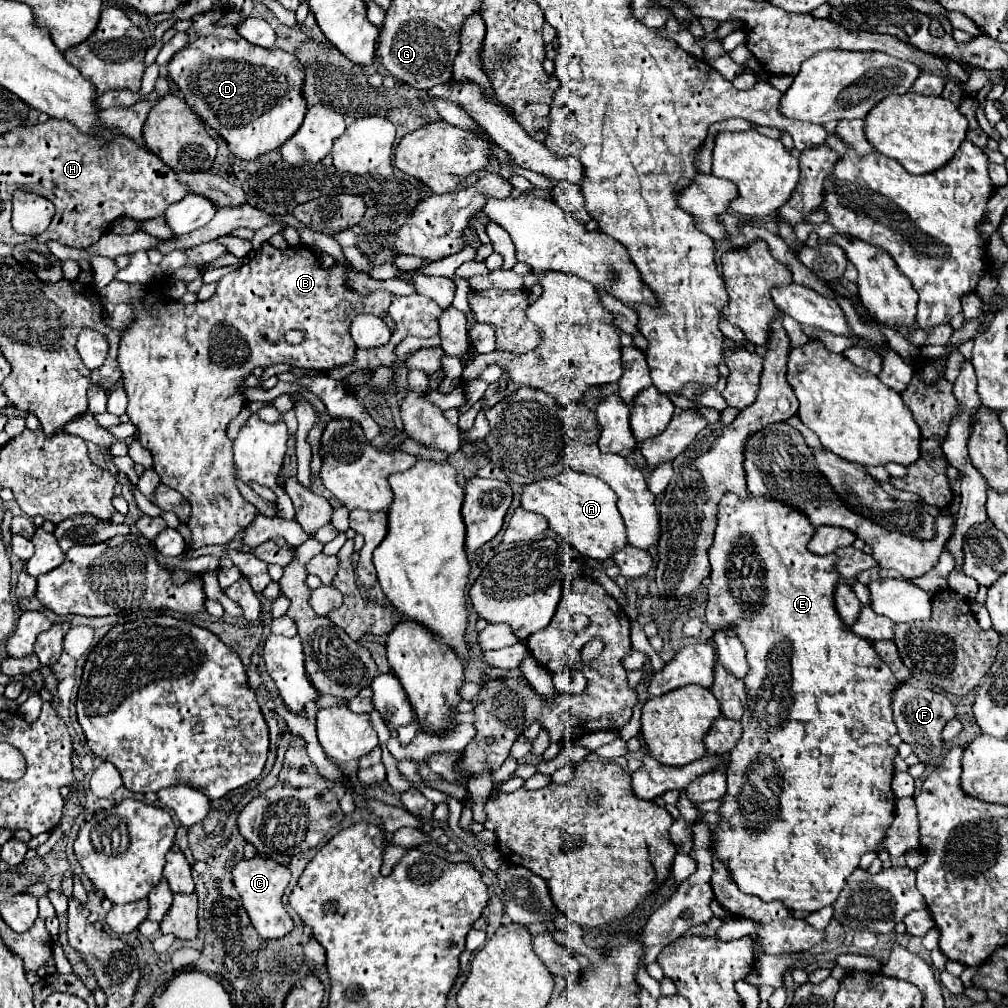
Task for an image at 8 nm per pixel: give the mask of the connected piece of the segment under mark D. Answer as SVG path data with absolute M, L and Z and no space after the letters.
M207 11L193 17L193 27L187 31L189 45L175 53L175 57L169 61L169 77L177 83L189 107L193 107L193 111L209 127L225 137L233 155L237 155L239 159L255 159L267 151L279 149L301 127L307 111L301 93L305 71L295 55L279 49L255 47L243 37L235 35L235 27L217 27L215 23L221 17L223 13L219 11Z

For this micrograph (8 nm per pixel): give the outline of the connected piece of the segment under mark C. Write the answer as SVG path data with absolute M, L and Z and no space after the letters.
M261 857L243 859L233 867L233 883L241 895L243 907L253 927L263 939L281 939L293 931L293 919L289 917L289 913L283 909L283 903L281 903L281 897L289 879L291 879L289 869L271 859L261 859Z

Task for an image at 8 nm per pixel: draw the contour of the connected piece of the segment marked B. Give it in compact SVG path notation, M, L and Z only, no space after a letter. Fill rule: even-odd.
M265 243L251 263L231 271L229 277L225 275L219 279L217 291L207 301L187 304L171 297L161 297L151 305L145 297L133 297L129 301L135 311L135 319L123 329L117 353L123 387L129 397L127 415L139 429L139 443L151 451L153 469L159 473L161 483L183 493L191 503L191 519L187 525L193 541L189 549L225 545L257 515L257 509L235 489L233 443L225 435L229 421L247 405L247 397L241 393L243 381L255 367L277 363L289 363L293 367L313 371L351 363L357 351L349 333L351 321L359 313L381 317L389 309L391 299L393 295L387 291L361 297L345 281L343 265L333 265L325 271L321 269L317 255L307 247L289 247L281 251ZM291 329L305 333L301 345L289 345L285 341L285 333Z

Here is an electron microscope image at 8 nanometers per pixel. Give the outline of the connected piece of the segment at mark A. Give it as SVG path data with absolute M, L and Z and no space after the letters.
M563 471L555 479L543 479L523 487L521 507L539 513L547 519L549 527L564 542L579 551L583 557L607 561L627 545L625 525L617 509L617 495L597 477L577 471Z

